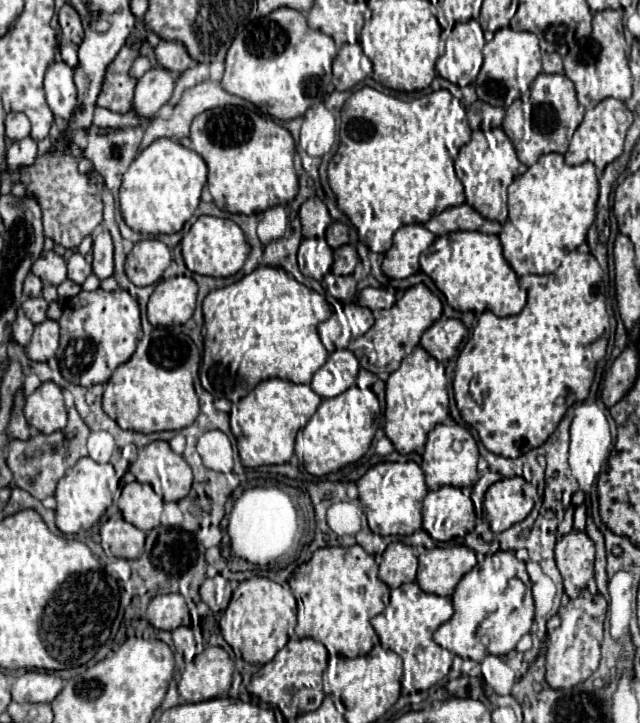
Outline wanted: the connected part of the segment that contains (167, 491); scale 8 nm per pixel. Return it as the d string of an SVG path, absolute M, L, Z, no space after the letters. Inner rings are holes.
M156 440L144 446L138 452L134 464L130 464L130 472L138 482L148 482L154 486L158 494L162 494L164 502L178 502L188 496L192 488L192 470L186 460L172 452L168 442ZM158 474L158 478L152 478Z

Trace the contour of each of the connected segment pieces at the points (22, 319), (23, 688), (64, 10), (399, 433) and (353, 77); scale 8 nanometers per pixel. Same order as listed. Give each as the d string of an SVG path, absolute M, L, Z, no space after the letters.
M18 312L16 320L14 320L14 326L12 326L12 336L14 336L14 340L16 340L20 346L26 346L28 340L32 338L32 330L34 330L34 324L32 324L22 312Z
M26 672L12 684L14 702L52 702L62 690L62 678L48 672Z
M64 4L60 8L58 20L60 20L60 28L62 28L62 32L60 32L60 56L70 68L76 68L78 48L80 48L82 38L84 38L82 20L70 4Z
M414 348L400 364L400 368L396 372L390 374L390 378L386 380L386 410L384 410L384 432L386 436L392 440L394 448L400 454L410 454L410 452L418 452L422 454L424 444L426 444L426 436L428 432L436 426L446 422L448 418L448 390L446 390L446 374L444 374L444 366L434 360L432 356L428 356L428 352L424 352L424 348Z
M344 44L332 64L332 84L336 90L352 90L372 74L372 62L360 44Z

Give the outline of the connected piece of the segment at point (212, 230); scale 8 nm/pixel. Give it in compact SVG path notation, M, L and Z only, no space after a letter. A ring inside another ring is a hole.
M200 216L188 234L182 238L182 256L190 272L204 274L204 276L232 276L236 274L248 256L246 236L240 226L228 218L214 218L214 216Z

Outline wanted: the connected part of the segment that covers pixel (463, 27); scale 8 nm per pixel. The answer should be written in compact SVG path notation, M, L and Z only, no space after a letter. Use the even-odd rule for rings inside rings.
M476 20L456 24L446 40L444 53L436 62L437 76L460 88L472 84L482 66L482 48L484 34Z

